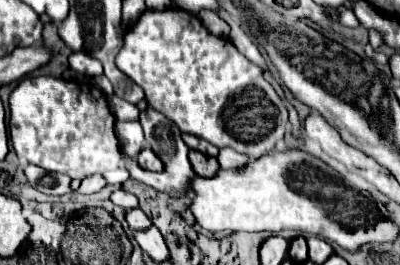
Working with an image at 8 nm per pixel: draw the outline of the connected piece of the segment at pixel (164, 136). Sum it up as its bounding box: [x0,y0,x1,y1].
[140,107,196,197]

